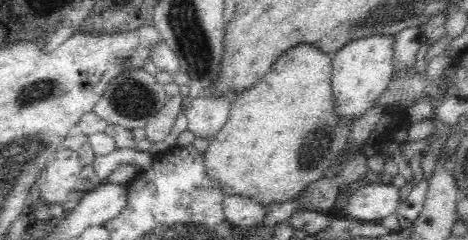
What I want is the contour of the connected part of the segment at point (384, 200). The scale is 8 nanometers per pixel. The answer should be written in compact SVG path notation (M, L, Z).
M373 183L354 189L343 211L348 218L377 222L394 214L400 203L397 187L390 183Z

